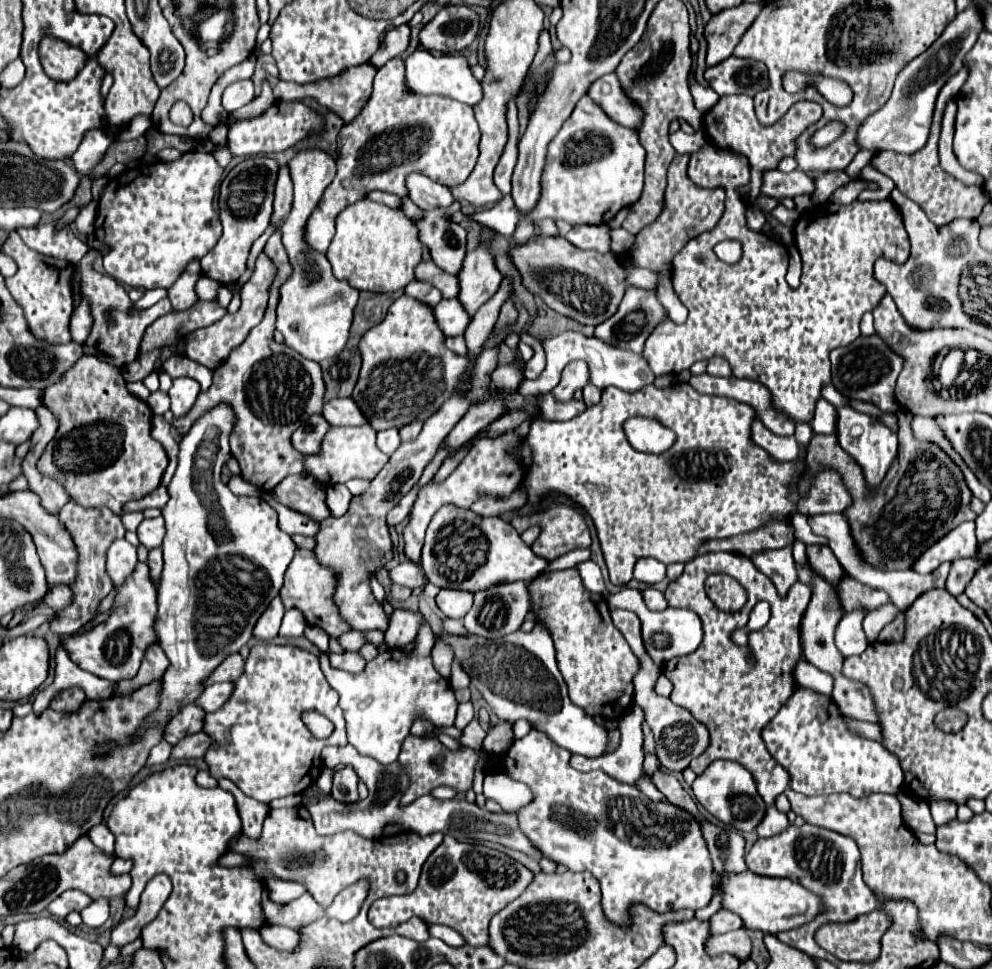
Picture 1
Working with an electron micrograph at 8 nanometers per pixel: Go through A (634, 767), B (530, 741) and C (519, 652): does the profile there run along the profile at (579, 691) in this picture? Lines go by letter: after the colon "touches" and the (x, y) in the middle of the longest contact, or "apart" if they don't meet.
A: touches (624, 711)
B: apart
C: touches (560, 671)

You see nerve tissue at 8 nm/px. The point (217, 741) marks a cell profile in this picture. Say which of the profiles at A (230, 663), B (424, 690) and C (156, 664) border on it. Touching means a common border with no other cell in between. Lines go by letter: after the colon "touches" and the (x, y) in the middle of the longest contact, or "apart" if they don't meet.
A: touches (241, 674)
B: touches (338, 696)
C: apart

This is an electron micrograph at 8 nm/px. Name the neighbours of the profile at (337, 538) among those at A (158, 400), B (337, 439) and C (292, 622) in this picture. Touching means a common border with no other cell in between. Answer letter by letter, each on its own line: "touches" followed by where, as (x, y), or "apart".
A: apart
B: touches (381, 468)
C: apart

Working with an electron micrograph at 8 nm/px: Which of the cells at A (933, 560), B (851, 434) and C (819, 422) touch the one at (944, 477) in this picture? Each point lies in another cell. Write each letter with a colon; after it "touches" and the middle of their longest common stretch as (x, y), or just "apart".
A: touches (939, 540)
B: touches (862, 467)
C: touches (824, 434)

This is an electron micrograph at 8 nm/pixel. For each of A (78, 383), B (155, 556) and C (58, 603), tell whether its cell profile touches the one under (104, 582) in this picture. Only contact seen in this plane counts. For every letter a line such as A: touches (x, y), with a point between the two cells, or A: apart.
A: touches (96, 505)
B: apart
C: touches (70, 603)

